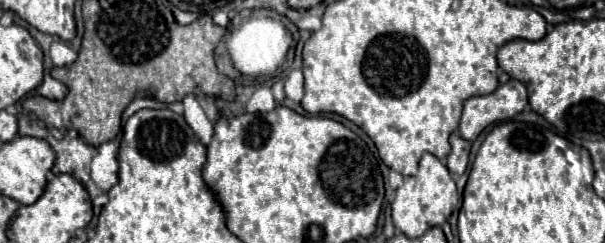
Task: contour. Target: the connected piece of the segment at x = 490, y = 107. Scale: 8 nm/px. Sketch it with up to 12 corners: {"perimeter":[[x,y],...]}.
{"perimeter":[[520,80],[464,102],[460,136],[474,142],[528,104]]}

